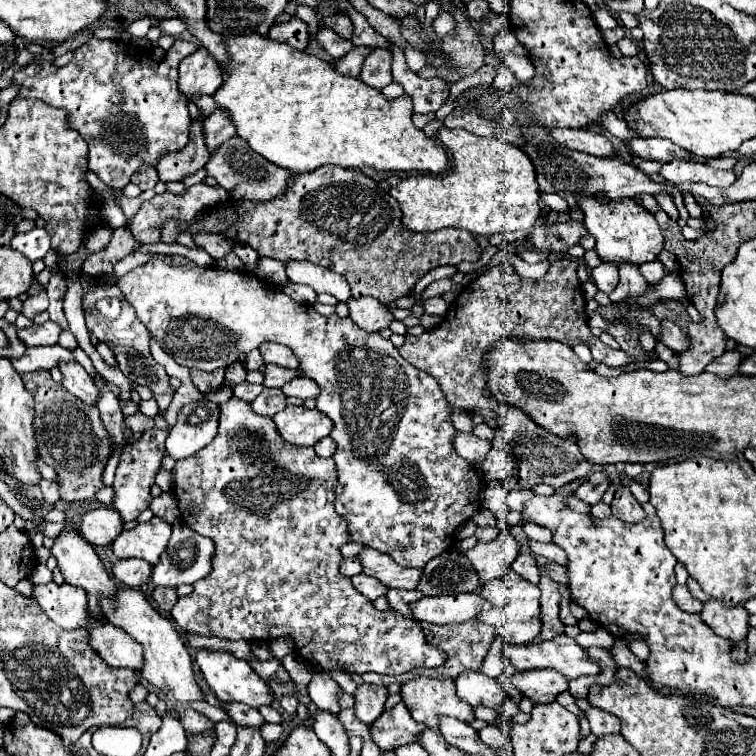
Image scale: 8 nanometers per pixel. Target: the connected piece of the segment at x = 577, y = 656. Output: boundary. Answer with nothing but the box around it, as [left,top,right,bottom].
[504,635,600,679]

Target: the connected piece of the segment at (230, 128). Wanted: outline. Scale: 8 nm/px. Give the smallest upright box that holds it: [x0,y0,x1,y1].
[204,109,236,155]

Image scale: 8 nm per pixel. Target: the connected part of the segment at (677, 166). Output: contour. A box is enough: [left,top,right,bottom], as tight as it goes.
[660,161,736,187]

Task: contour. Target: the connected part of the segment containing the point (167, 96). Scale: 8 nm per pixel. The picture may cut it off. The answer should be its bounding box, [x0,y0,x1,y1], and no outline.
[18,39,196,189]

